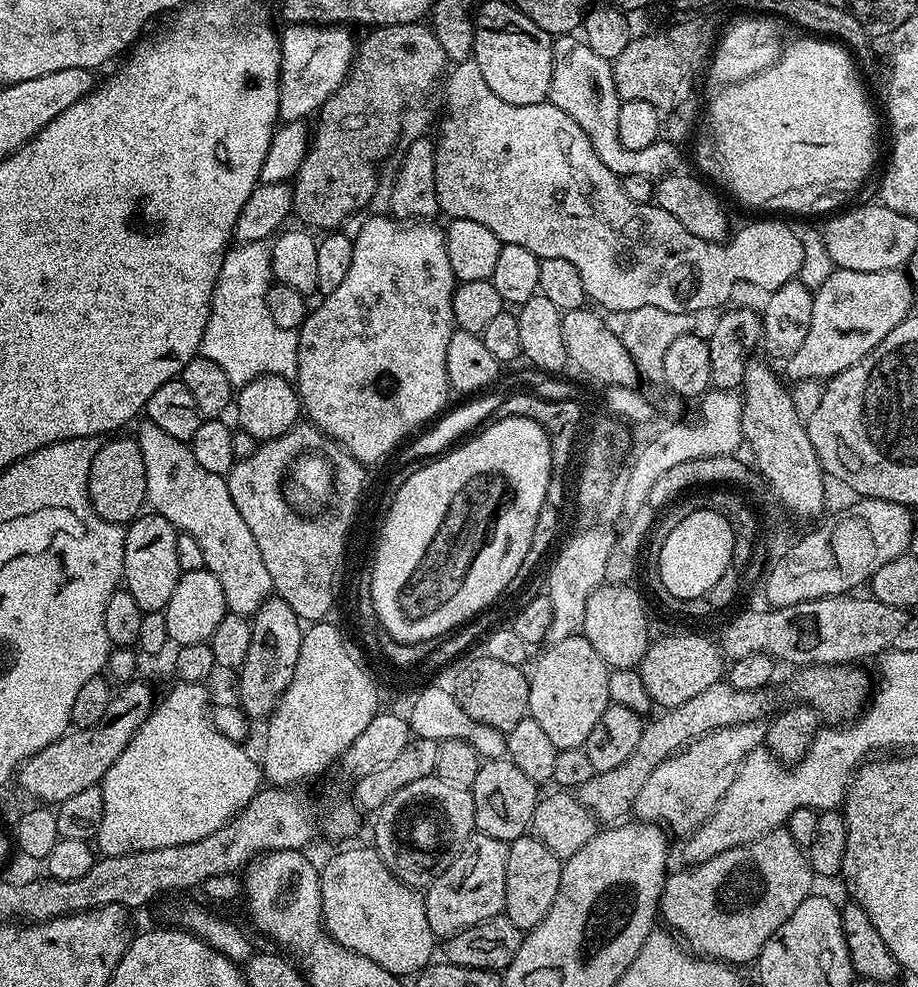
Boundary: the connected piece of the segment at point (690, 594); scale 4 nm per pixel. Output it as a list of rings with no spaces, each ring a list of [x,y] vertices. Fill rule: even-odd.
[[[704,509],[700,516],[688,516],[680,528],[675,526],[672,536],[666,535],[662,547],[664,579],[658,584],[678,599],[693,600],[705,594],[721,576],[730,572],[731,564],[734,564],[734,530],[726,518],[710,509]]]

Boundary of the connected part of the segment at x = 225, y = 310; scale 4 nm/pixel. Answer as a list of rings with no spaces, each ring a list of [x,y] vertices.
[[[268,240],[237,243],[229,247],[228,253],[224,255],[222,270],[218,270],[218,282],[212,291],[212,305],[206,330],[202,334],[199,355],[210,358],[210,362],[218,362],[219,368],[234,386],[243,386],[264,375],[295,377],[300,338],[296,332],[282,330],[282,326],[277,326],[274,318],[270,318],[270,310],[266,310],[266,290],[273,282],[272,245]]]

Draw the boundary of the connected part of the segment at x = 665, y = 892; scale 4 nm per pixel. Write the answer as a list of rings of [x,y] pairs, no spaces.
[[[787,827],[776,828],[770,834],[755,840],[743,848],[731,848],[701,864],[684,866],[681,872],[673,871],[665,879],[660,899],[659,919],[664,920],[669,929],[687,947],[691,955],[706,960],[718,960],[729,966],[741,966],[759,961],[766,938],[802,906],[807,896],[813,895],[814,873],[808,865],[805,849],[794,842]]]

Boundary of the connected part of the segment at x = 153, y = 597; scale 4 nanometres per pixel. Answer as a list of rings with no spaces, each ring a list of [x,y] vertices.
[[[140,514],[127,525],[122,584],[127,592],[134,594],[134,602],[138,602],[143,612],[163,612],[170,594],[174,594],[174,586],[178,586],[182,573],[178,566],[177,535],[169,520],[155,514]]]

